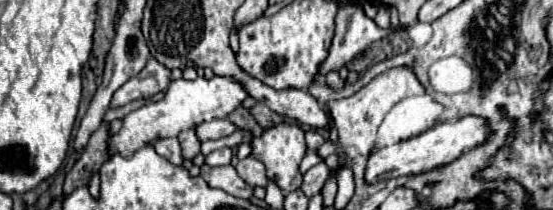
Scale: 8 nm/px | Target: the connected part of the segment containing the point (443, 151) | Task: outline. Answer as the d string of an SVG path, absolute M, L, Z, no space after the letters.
M463 116L459 120L447 120L447 122L435 124L433 128L429 128L429 132L423 132L421 136L415 136L415 138L409 138L373 152L373 156L369 156L369 168L365 170L365 180L379 182L379 180L389 180L403 174L421 174L437 166L445 166L461 158L465 150L485 144L489 134L491 134L491 126L487 118L481 118L481 116Z

